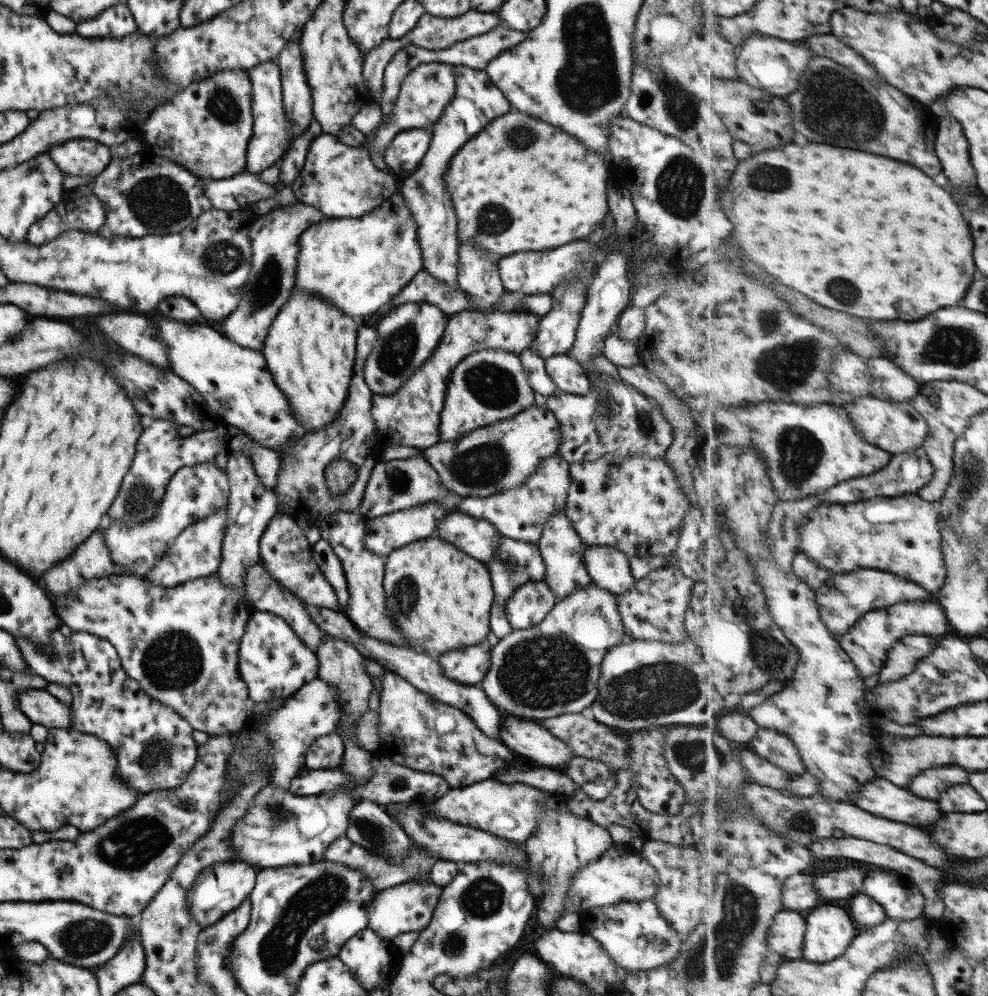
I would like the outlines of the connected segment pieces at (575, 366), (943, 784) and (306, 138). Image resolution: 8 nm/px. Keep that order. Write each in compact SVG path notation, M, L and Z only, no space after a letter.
M568 354L546 358L545 368L554 384L559 388L560 395L586 395L589 393L591 386L585 369Z
M933 768L928 772L923 772L914 780L914 786L910 786L910 790L914 794L918 794L918 798L926 798L926 800L940 800L942 794L954 786L954 784L964 784L970 780L971 771L967 768Z
M313 120L306 131L292 141L292 147L280 160L280 182L274 184L274 189L280 190L284 186L291 186L305 164L306 154L308 154L312 140L319 134L321 134L320 125Z

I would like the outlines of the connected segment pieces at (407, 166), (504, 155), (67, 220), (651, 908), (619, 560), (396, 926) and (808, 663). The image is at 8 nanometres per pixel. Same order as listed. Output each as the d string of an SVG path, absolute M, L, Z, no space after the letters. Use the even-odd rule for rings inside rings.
M413 128L398 133L384 150L391 173L414 172L430 148L432 129Z
M514 110L495 118L472 142L462 146L446 174L456 209L459 243L472 243L505 257L524 250L552 250L592 234L608 216L608 166L602 155L588 149L578 137L542 119Z
M92 184L78 186L78 188L65 190L62 200L54 205L52 215L43 217L29 228L26 241L30 242L32 246L42 246L50 240L56 240L58 236L62 236L68 230L80 230L80 232L92 232L92 234L99 233L104 227L105 221L106 208L96 198Z
M653 899L582 910L578 916L582 934L594 938L611 960L628 972L668 967L676 960L686 940L661 916Z
M584 546L583 562L592 583L621 595L632 589L637 580L630 571L629 557L611 546Z
M412 880L378 892L370 903L369 928L383 940L391 941L400 934L421 932L431 921L442 890L443 887L432 882L416 884Z
M794 571L778 578L786 578L786 586L766 590L770 612L799 648L802 659L784 692L774 693L765 704L748 714L761 727L776 729L796 741L807 770L822 780L820 794L836 801L852 802L866 783L878 779L871 756L875 739L866 725L869 713L866 679L824 622L814 587Z

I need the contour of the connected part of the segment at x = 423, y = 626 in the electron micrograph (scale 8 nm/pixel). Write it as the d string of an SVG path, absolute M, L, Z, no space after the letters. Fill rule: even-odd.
M438 536L394 550L385 560L382 586L390 617L412 644L426 650L444 654L464 649L482 642L491 631L494 591L486 564Z

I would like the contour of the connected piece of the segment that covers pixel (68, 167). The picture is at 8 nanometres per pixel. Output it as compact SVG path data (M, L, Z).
M79 138L56 143L46 153L63 173L96 178L108 166L111 152L100 141Z

